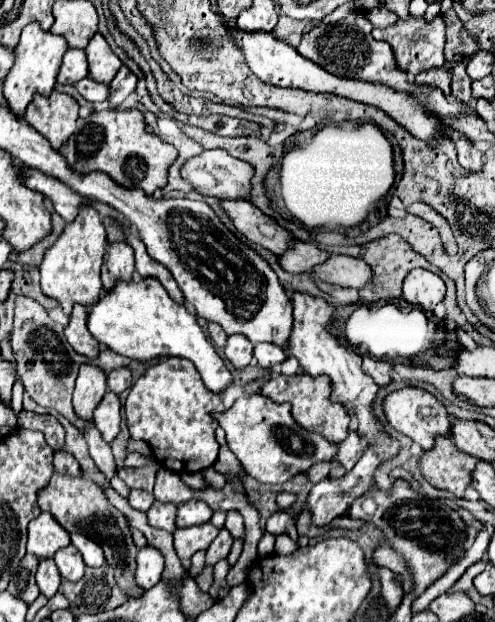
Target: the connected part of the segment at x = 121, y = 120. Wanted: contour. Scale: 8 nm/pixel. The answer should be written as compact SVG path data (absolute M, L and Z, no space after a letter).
M136 108L132 110L100 110L92 112L88 118L78 120L78 130L68 138L66 146L60 148L66 156L68 164L88 174L92 170L102 170L112 180L126 188L142 188L148 196L156 188L164 188L168 182L168 170L178 156L178 150L164 140L160 140L154 132L148 130L144 114Z

